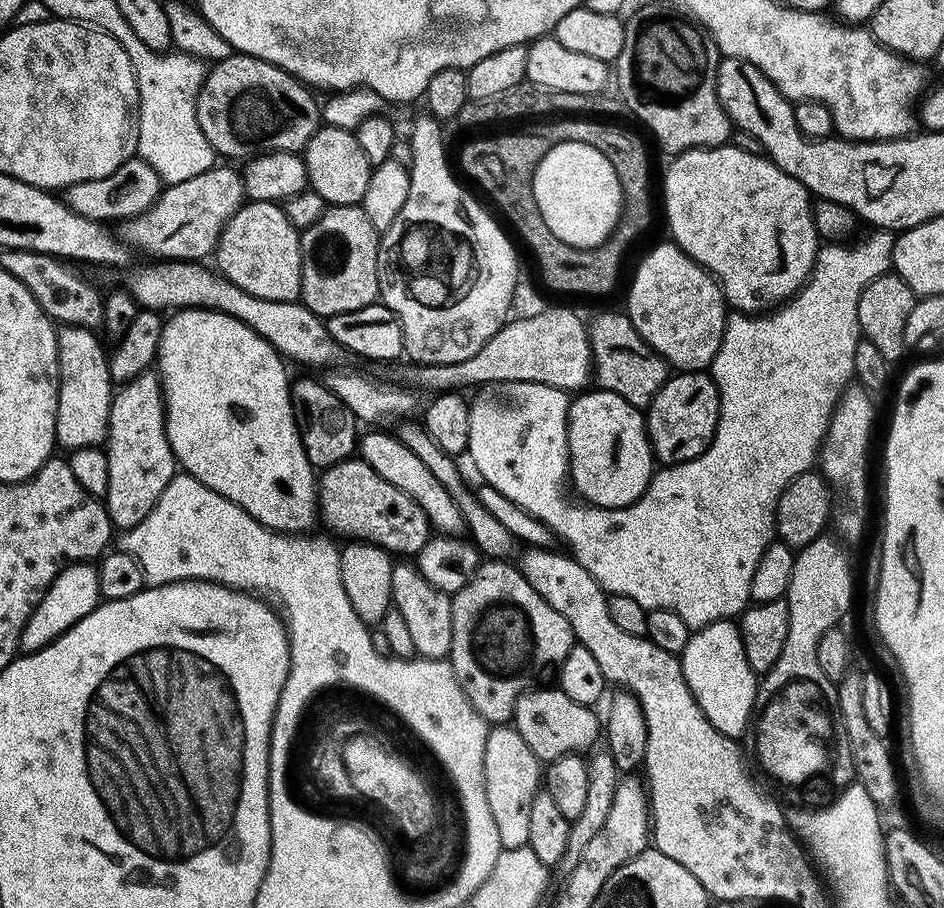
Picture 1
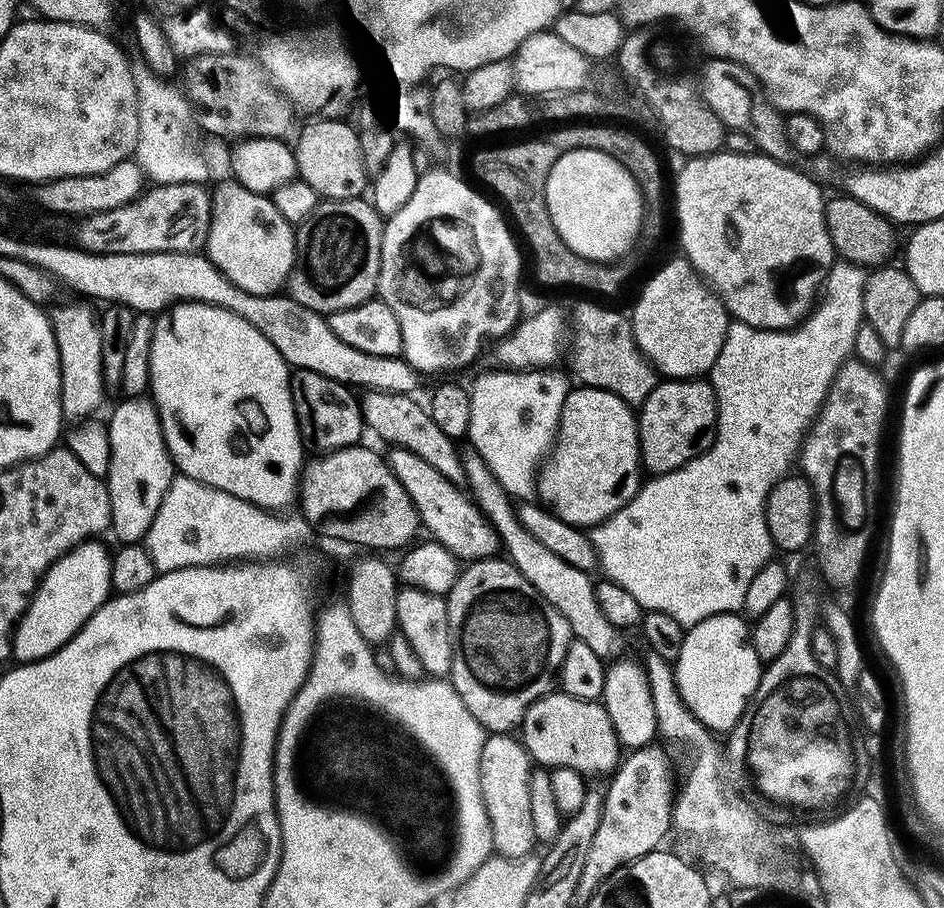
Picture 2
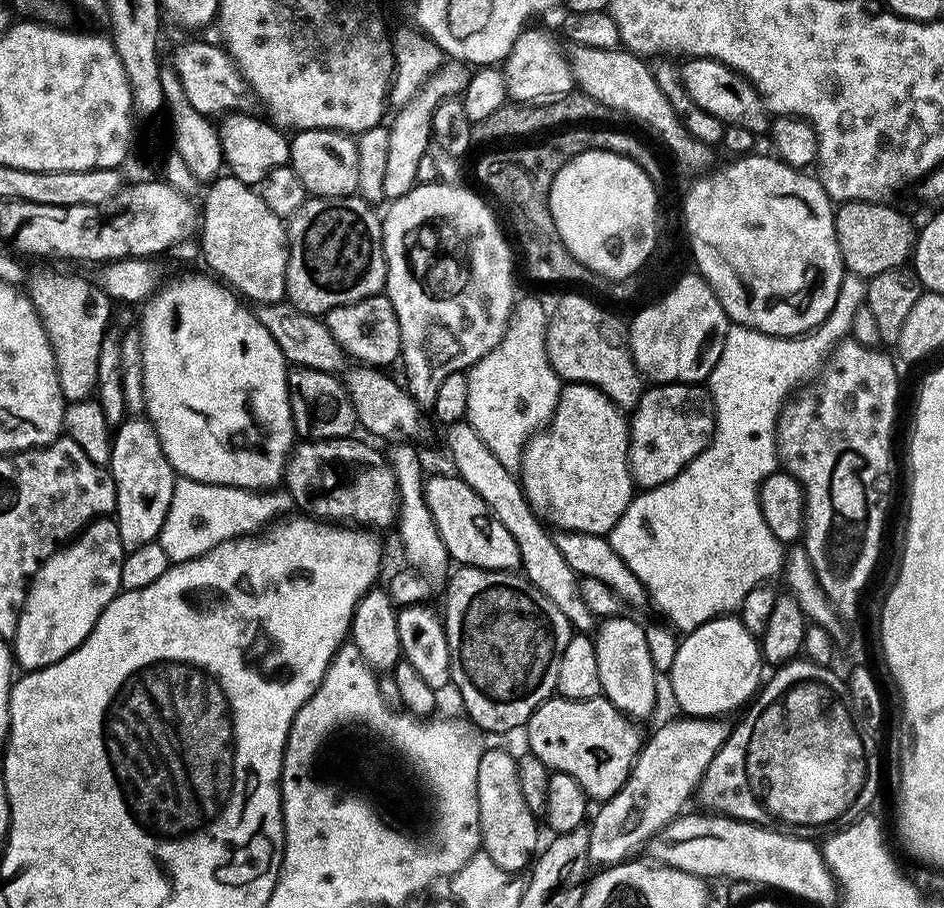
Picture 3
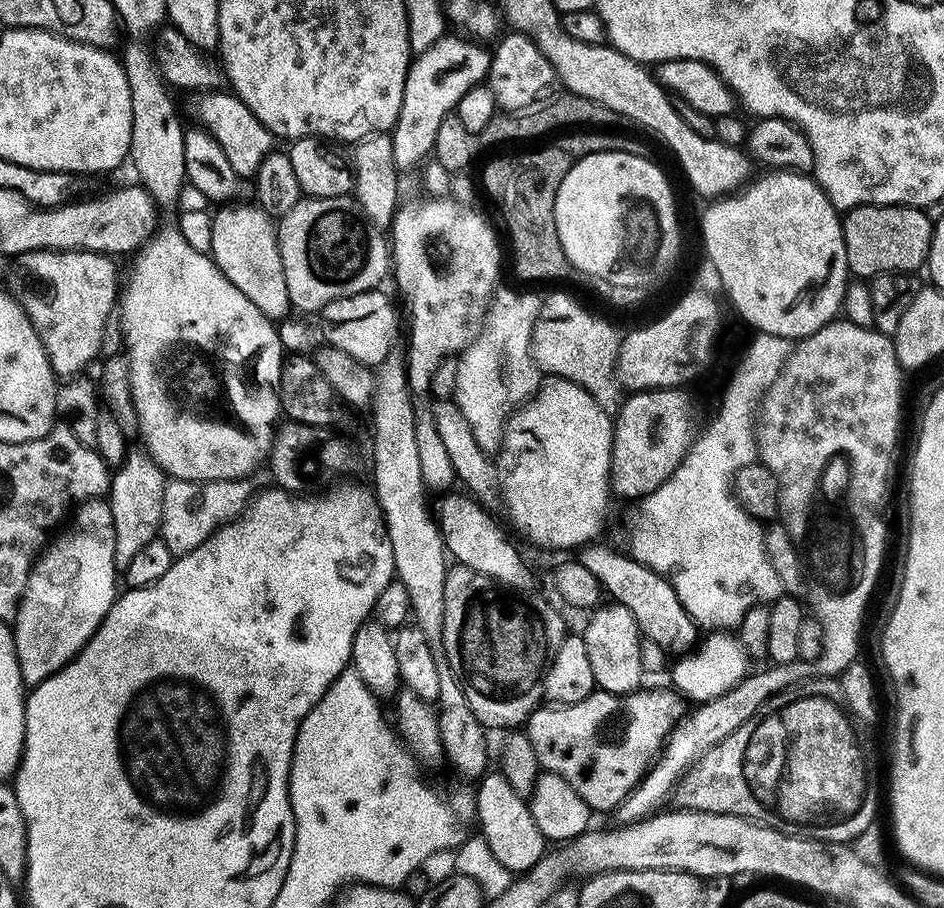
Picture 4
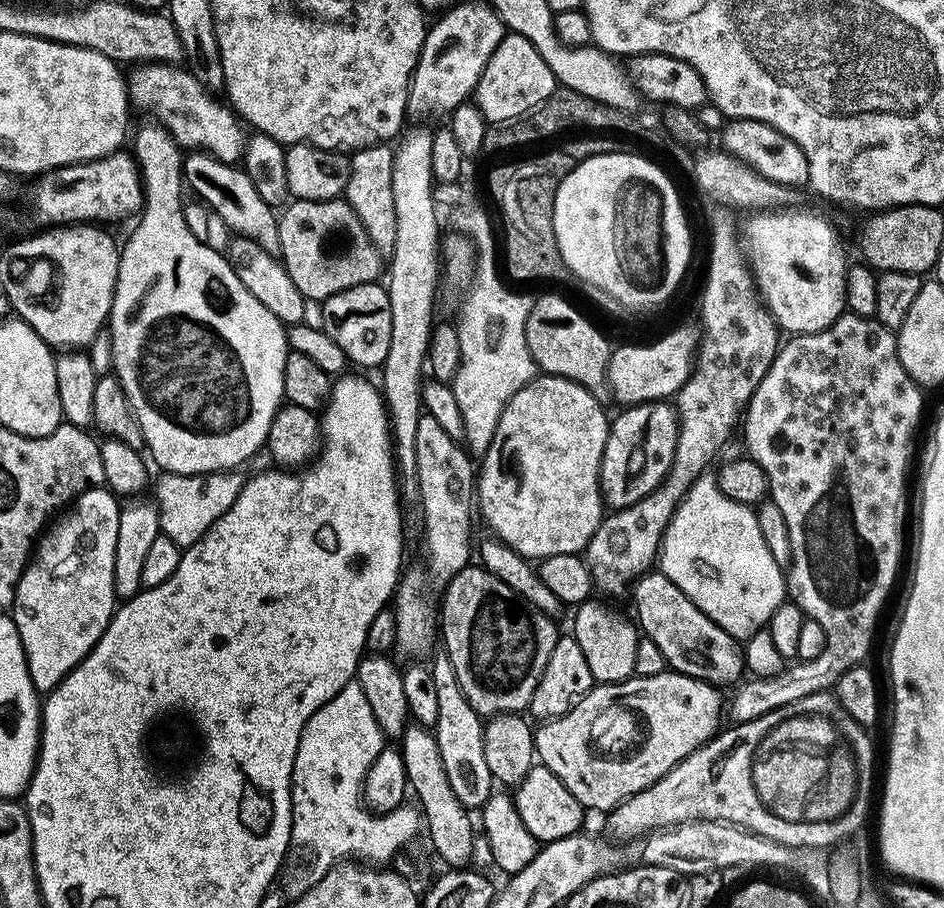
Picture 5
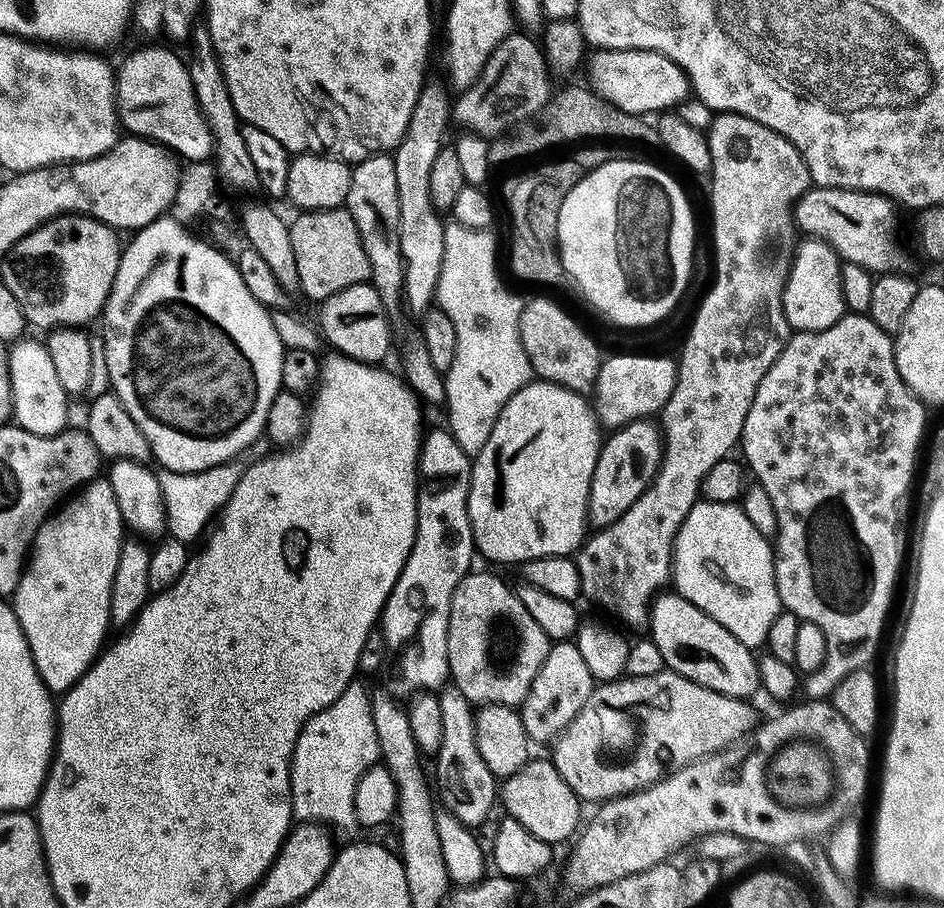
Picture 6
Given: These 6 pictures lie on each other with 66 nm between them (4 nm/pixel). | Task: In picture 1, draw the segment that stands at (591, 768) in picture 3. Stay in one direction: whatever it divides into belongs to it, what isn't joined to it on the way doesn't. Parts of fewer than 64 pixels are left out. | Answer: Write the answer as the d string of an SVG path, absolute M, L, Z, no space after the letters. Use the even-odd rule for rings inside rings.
M540 686L535 690L524 692L518 698L514 713L514 726L522 734L526 746L534 750L541 762L551 762L573 754L584 754L588 747L600 740L602 720L592 713L593 709L586 704L579 704L556 686ZM552 687L552 688L548 688ZM585 751L585 752L584 752Z

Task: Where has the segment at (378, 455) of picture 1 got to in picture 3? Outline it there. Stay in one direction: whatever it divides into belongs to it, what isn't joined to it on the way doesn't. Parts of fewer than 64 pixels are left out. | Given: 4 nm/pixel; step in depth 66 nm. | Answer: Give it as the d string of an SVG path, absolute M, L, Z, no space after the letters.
M455 474L449 476L428 476L423 481L424 501L430 512L430 518L449 557L457 565L465 568L485 568L499 572L511 572L520 568L518 544L510 532L489 512L486 502L466 486L466 482Z

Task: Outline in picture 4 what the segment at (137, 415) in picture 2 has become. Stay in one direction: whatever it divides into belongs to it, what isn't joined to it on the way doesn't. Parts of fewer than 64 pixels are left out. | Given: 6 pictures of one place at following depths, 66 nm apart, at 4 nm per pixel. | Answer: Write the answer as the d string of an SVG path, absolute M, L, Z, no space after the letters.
M129 451L123 464L115 469L110 489L110 503L114 514L114 558L117 569L125 570L137 553L158 536L162 525L164 485L166 473L147 451Z

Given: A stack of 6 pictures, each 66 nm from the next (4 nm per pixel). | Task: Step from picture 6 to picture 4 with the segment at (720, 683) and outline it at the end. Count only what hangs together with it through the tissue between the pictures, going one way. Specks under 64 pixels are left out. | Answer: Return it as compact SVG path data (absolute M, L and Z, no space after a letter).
M592 542L579 553L578 559L582 566L586 566L586 570L590 570L590 574L598 578L601 589L607 595L609 592L612 595L609 597L615 603L629 608L644 636L654 638L654 642L658 642L658 646L662 646L662 650L673 657L679 658L691 653L698 640L698 625L692 621L682 602L678 602L671 584L653 568L648 568L633 560L631 555L621 552L611 552L610 549L603 548L600 542Z

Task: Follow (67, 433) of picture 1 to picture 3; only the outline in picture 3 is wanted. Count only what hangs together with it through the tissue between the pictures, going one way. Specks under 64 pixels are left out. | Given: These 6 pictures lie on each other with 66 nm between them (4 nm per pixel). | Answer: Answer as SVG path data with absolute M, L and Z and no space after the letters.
M36 268L27 273L26 295L40 315L48 340L52 343L58 382L65 401L91 397L98 378L98 354L105 332L113 319L114 304L99 283L91 284L84 276L59 272L56 268Z

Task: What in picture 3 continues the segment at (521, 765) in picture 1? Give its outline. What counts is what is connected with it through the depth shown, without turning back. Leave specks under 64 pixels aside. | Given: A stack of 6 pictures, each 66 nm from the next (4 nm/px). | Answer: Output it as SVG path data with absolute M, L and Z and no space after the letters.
M489 747L484 750L481 762L478 763L477 794L482 851L502 870L520 874L533 863L542 839L540 840L540 832L536 829L537 813L532 812L530 806L526 806L526 798L522 798L516 762L515 755L511 756L500 748Z

